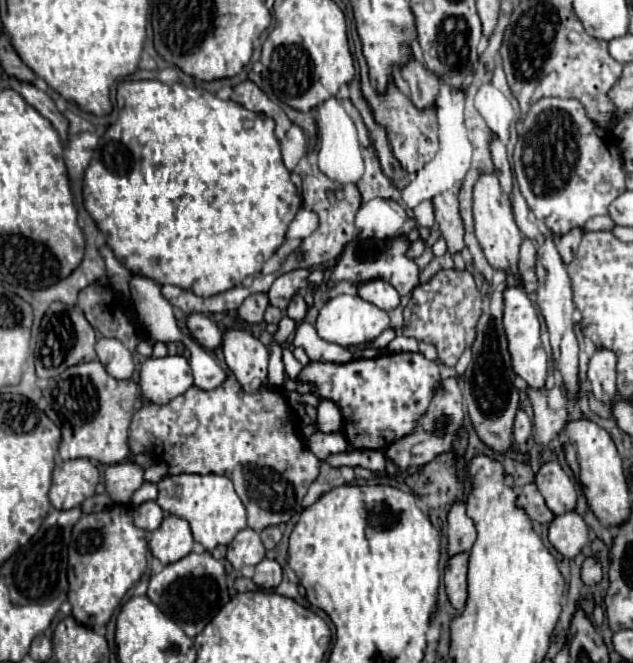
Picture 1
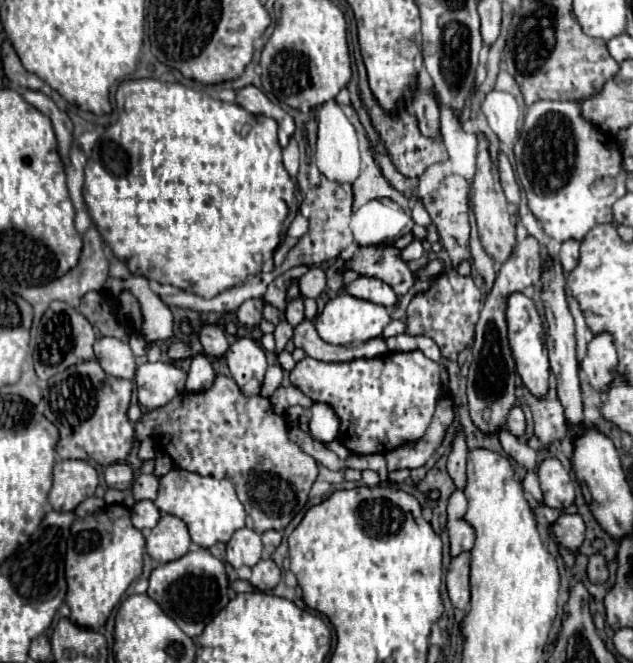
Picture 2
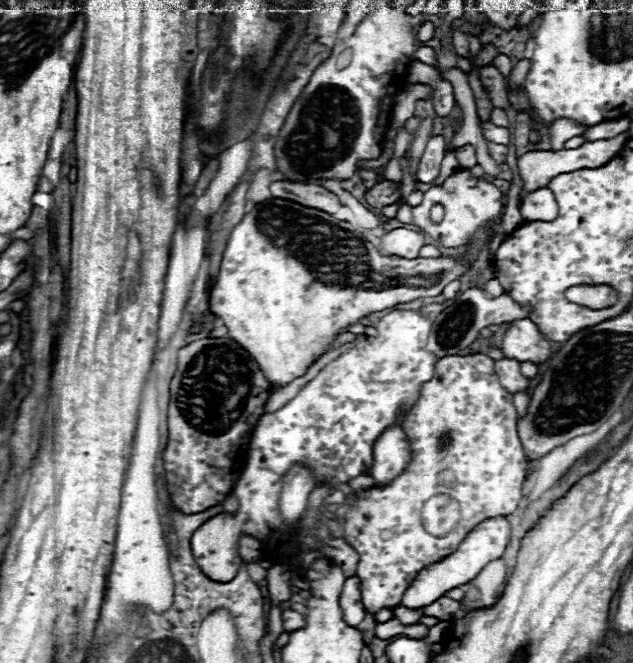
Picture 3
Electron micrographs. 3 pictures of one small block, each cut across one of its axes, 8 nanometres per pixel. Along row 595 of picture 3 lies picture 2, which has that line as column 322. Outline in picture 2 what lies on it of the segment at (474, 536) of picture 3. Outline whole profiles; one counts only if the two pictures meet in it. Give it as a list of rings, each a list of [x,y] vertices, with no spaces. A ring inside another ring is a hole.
[[[312,404],[310,408],[310,434],[322,444],[330,444],[338,438],[338,416],[328,404]]]

